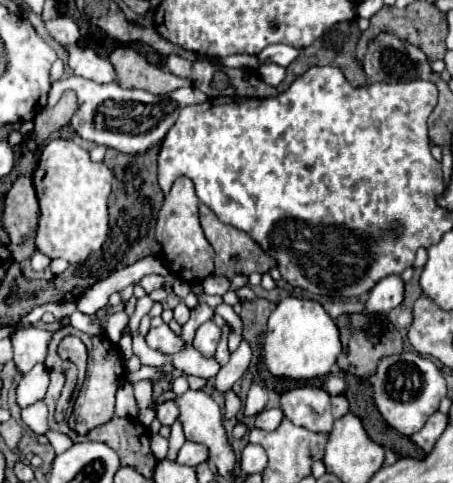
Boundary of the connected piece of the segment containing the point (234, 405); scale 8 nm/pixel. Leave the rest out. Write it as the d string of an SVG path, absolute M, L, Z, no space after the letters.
M229 390L225 395L225 414L223 419L230 419L236 417L242 411L240 398L232 391Z

